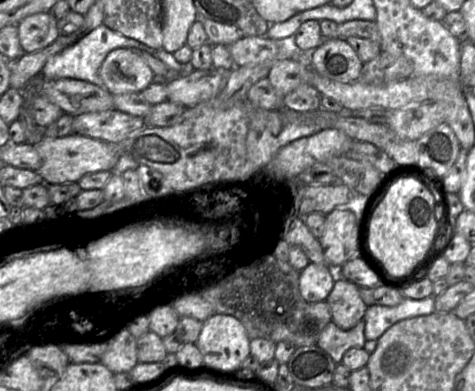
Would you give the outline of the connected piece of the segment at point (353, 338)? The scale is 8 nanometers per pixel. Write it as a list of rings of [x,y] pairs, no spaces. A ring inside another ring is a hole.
[[[364,319],[349,330],[343,330],[331,321],[322,330],[316,345],[327,352],[336,364],[340,364],[349,349],[364,348],[366,342],[364,330]]]

